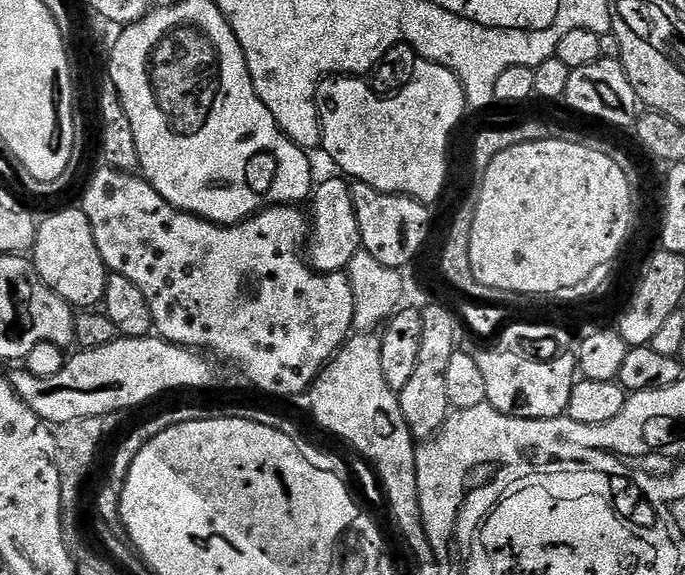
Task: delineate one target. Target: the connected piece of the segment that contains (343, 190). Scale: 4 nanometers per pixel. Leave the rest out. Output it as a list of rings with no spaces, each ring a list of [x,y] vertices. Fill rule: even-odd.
[[[335,174],[315,185],[310,197],[310,235],[306,245],[306,259],[318,272],[344,272],[349,262],[362,249],[358,214],[354,214],[352,184],[343,175]]]

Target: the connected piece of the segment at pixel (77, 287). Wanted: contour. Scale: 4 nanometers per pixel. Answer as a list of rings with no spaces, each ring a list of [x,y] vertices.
[[[83,207],[64,208],[45,220],[41,219],[30,259],[40,281],[50,286],[50,290],[54,290],[54,294],[62,297],[73,309],[92,310],[103,301],[110,273],[102,254],[98,254],[98,242],[94,242],[94,230]]]

